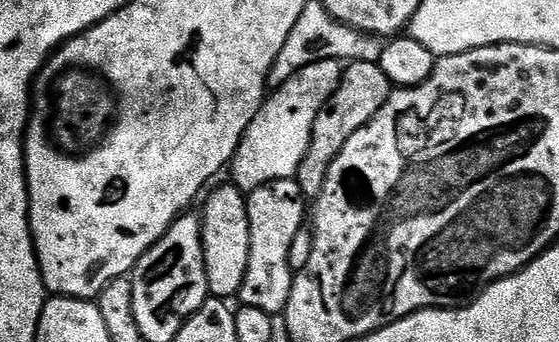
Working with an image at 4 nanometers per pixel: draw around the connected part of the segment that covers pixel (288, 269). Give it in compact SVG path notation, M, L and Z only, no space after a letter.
M295 178L270 181L247 192L248 220L250 221L250 261L246 277L240 286L239 302L250 309L262 309L267 315L283 315L290 301L294 266L292 246L300 235L300 226L306 223L304 191Z

